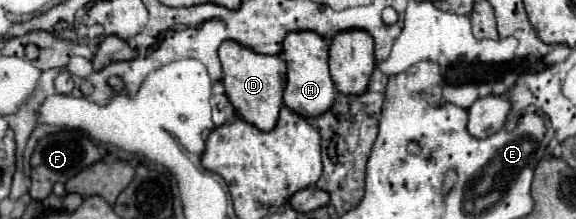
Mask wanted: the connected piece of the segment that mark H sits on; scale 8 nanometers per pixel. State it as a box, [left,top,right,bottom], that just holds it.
[282,31,334,117]

